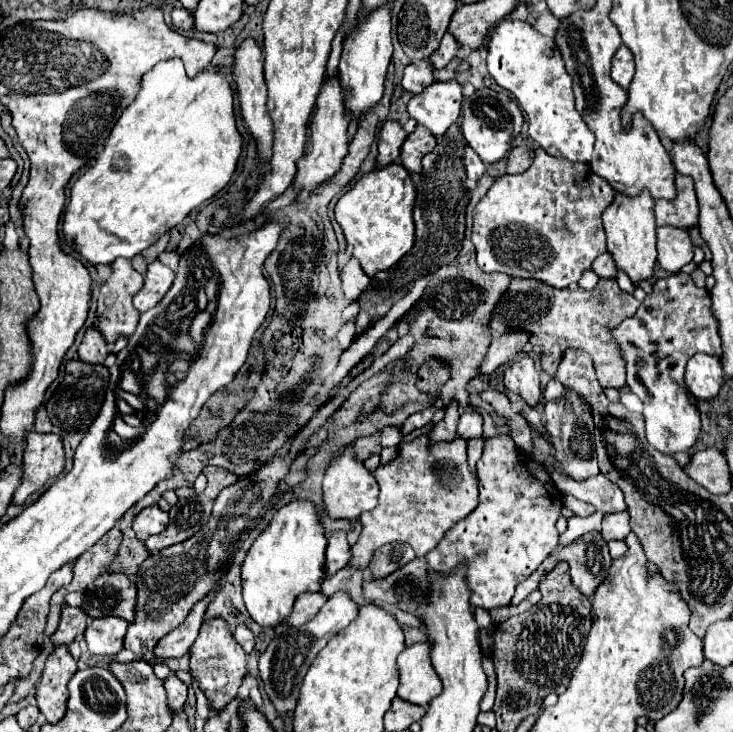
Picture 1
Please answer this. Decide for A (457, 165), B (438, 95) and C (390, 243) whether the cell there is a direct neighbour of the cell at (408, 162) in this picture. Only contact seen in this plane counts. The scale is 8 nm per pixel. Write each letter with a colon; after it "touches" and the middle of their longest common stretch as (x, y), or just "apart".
A: touches (425, 154)
B: touches (428, 130)
C: touches (404, 167)

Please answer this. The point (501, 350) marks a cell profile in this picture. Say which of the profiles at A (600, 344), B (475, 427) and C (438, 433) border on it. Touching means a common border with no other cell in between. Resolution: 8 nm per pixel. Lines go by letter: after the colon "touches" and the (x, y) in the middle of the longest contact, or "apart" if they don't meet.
A: touches (524, 330)
B: apart
C: apart

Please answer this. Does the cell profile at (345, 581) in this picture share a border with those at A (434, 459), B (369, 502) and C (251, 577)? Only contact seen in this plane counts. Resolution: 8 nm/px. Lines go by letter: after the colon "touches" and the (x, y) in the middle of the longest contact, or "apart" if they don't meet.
A: touches (356, 569)
B: apart
C: touches (330, 575)

